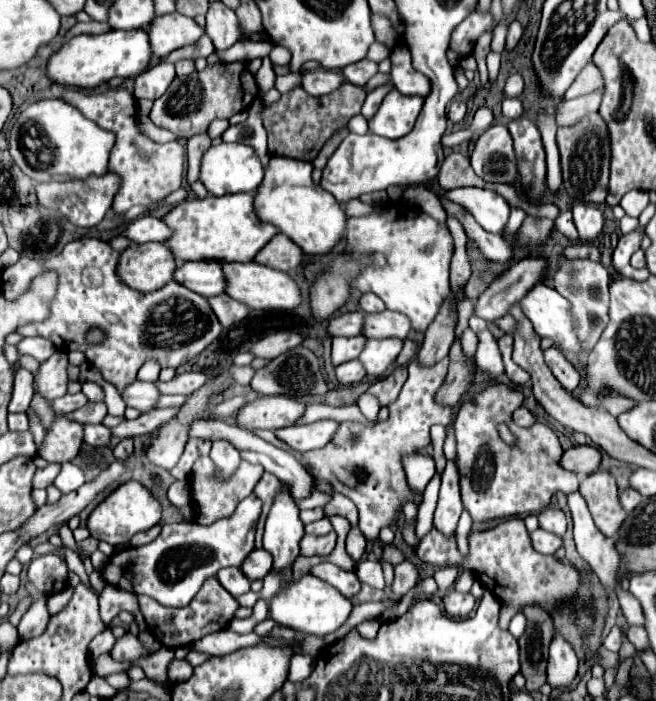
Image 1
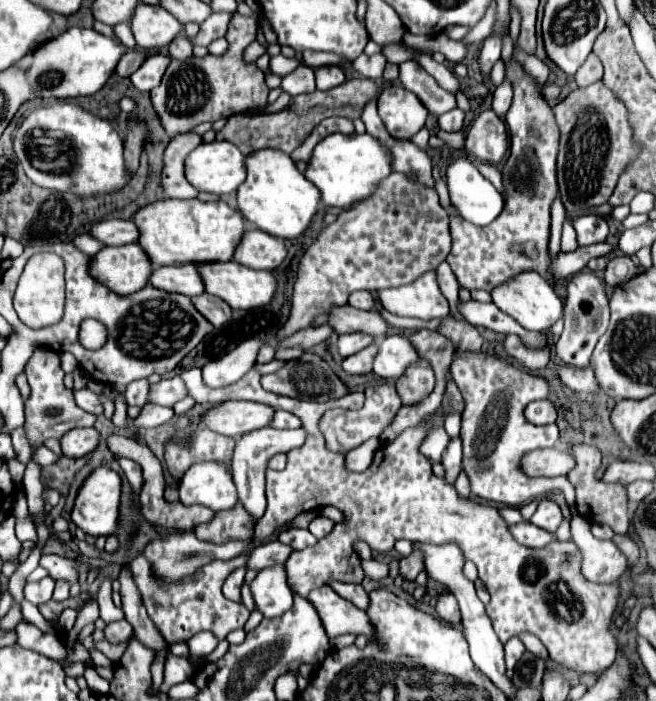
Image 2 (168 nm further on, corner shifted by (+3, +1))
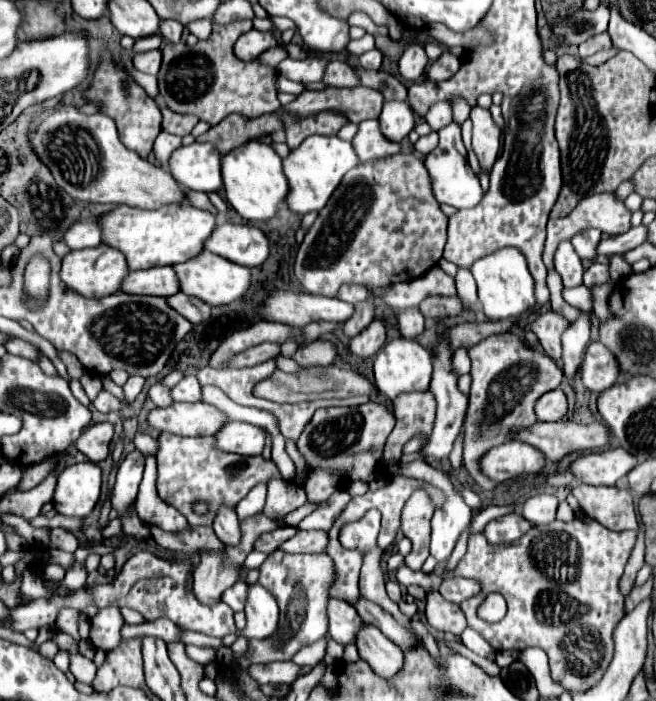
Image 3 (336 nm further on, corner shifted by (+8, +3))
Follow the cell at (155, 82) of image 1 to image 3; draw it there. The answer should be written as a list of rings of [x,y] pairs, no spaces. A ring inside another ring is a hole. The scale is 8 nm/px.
[[[155,49],[155,51],[147,51],[147,53],[137,53],[137,55],[133,55],[133,65],[141,73],[157,75],[159,65],[161,65],[161,51]]]

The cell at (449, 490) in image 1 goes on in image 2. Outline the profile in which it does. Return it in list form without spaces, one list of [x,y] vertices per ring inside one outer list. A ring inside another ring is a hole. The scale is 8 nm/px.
[[[452,437],[446,451],[444,451],[444,455],[442,455],[442,465],[446,467],[446,481],[448,483],[456,481],[456,475],[462,469],[460,463],[462,463],[462,439]]]

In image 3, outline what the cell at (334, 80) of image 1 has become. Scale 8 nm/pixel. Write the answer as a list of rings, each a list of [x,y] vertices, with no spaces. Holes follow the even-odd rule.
[[[329,61],[327,63],[323,83],[329,87],[355,87],[355,85],[359,85],[355,71],[343,61]]]

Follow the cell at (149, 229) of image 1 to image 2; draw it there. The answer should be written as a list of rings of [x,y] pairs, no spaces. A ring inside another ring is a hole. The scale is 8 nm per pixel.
[[[106,219],[90,227],[88,231],[96,241],[104,245],[128,245],[138,241],[138,229],[132,221]]]

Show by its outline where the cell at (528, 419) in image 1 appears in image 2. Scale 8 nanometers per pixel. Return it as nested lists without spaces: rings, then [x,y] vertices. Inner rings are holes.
[[[548,399],[544,401],[532,401],[526,411],[524,411],[526,419],[534,425],[548,425],[548,423],[554,423],[556,421],[556,405]]]

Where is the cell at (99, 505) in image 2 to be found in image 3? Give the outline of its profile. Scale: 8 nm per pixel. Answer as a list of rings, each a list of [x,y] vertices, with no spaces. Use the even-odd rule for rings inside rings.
[[[91,461],[75,463],[59,475],[53,503],[61,515],[87,519],[99,503],[99,493],[101,467]]]

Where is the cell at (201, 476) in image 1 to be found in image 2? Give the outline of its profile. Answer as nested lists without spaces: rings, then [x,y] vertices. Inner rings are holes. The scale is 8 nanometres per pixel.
[[[238,503],[234,509],[220,511],[210,523],[196,527],[196,537],[210,543],[228,543],[230,539],[254,539],[252,515]]]

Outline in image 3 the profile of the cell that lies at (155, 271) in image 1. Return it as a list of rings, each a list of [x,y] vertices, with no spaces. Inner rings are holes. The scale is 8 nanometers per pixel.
[[[105,243],[93,249],[71,251],[69,255],[63,257],[63,265],[61,265],[63,283],[85,297],[103,297],[121,291],[121,285],[127,275],[129,275],[129,267],[125,255],[119,249],[113,249]]]

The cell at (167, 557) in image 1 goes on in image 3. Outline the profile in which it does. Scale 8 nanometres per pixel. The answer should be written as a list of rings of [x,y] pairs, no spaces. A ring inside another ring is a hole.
[[[229,421],[217,435],[219,449],[239,453],[243,457],[259,457],[265,449],[265,431],[251,423]]]

